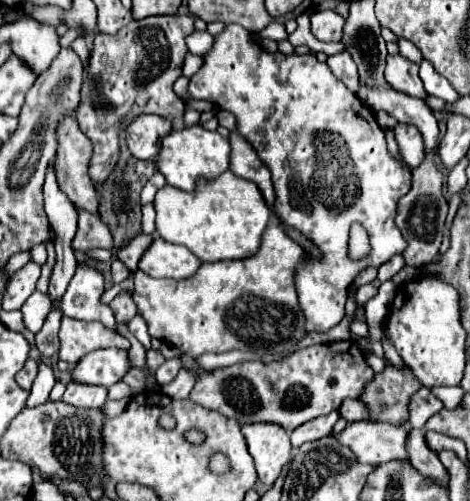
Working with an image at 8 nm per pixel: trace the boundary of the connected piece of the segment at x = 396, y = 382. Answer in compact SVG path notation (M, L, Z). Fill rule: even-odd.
M390 362L382 374L366 386L362 394L362 402L370 408L370 420L374 422L390 422L390 424L404 424L408 416L408 402L414 392L420 390L420 382L408 370L398 370Z

